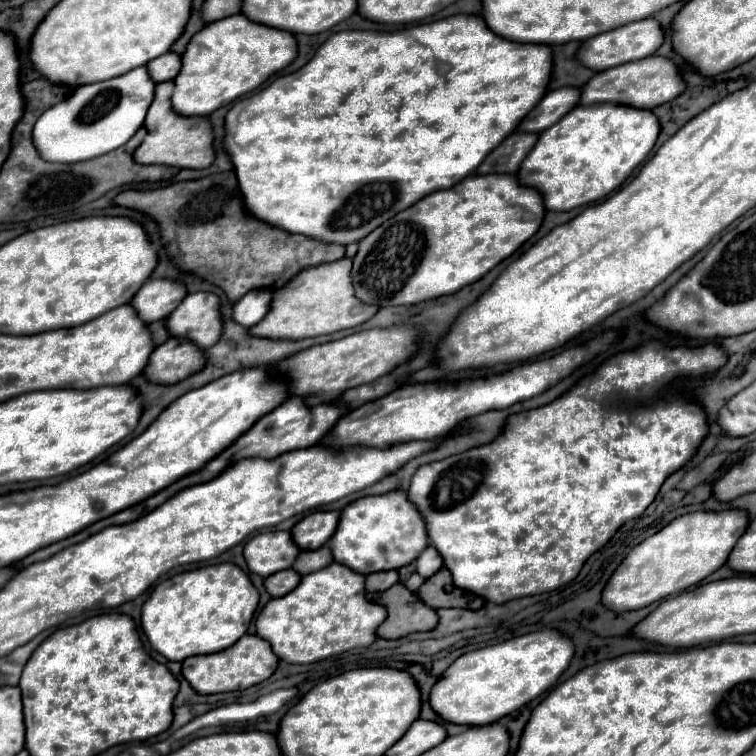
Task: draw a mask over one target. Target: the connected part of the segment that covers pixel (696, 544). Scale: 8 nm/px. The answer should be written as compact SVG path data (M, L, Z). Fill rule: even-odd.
M739 509L697 511L673 519L667 527L631 549L631 553L609 577L601 593L601 603L613 613L625 613L697 585L725 565L733 545L747 529L747 523L747 513Z

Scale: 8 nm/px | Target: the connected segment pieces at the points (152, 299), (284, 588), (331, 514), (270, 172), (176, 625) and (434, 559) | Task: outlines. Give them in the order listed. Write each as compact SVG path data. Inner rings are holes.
M153 279L147 281L131 299L137 315L145 323L165 319L187 295L185 287L171 279Z
M285 569L285 571L269 575L265 579L265 587L267 587L267 591L269 591L271 597L283 597L285 593L293 591L299 581L301 581L301 575L297 571Z
M313 511L305 515L291 529L291 535L293 535L293 541L297 541L297 545L303 551L317 549L331 539L337 523L339 523L339 511Z
M455 15L449 19L421 23L393 33L341 31L331 35L317 49L315 57L307 65L303 65L295 73L277 77L265 89L237 101L225 115L223 147L235 167L239 189L245 197L245 209L249 209L251 217L257 217L269 225L279 225L279 229L287 229L289 233L307 235L323 243L351 245L369 235L373 229L377 229L377 225L385 223L389 217L417 203L421 197L439 189L451 189L461 179L471 175L487 157L487 153L491 153L509 133L513 133L521 119L539 103L539 99L545 95L551 69L553 63L549 47L507 41L487 29L485 21L477 15Z
M219 563L179 573L157 585L143 605L143 631L163 657L183 661L191 655L223 651L237 643L249 629L259 605L259 591L249 575L235 563Z
M429 545L429 547L419 555L419 559L417 559L415 563L417 563L417 573L423 575L425 579L429 579L431 575L435 575L435 573L443 567L443 557L439 555L439 551L437 551L433 545Z

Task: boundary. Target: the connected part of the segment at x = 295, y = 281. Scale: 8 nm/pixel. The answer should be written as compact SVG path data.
M339 259L333 263L303 269L285 287L273 293L267 315L257 325L253 325L249 333L253 333L253 337L305 339L305 337L329 335L365 323L377 313L377 307L365 305L353 295L349 271L351 271L351 259Z

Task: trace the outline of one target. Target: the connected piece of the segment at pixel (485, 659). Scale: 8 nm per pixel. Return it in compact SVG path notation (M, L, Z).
M555 629L533 631L491 647L469 651L455 659L437 679L429 693L429 703L447 723L469 727L495 723L551 689L569 667L573 653L573 641Z

